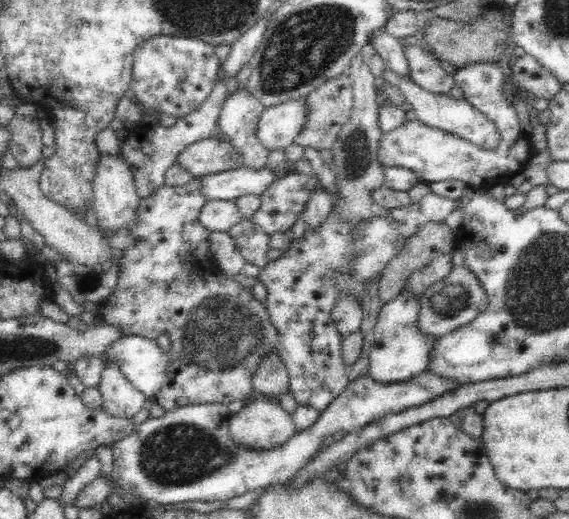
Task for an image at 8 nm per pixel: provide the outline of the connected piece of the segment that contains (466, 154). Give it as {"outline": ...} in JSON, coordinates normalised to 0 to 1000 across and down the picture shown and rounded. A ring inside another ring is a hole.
{"outline":[[[833,118],[831,123],[805,129],[796,143],[800,168],[810,170],[814,189],[863,231],[877,252],[879,272],[866,289],[847,287],[794,254],[743,239],[733,227],[714,231],[671,260],[663,285],[666,318],[673,324],[717,324],[747,353],[812,347],[833,364],[859,364],[886,355],[896,341],[917,331],[937,279],[930,258],[914,247],[907,206],[884,179],[886,141],[888,131],[877,127],[873,118]]]}

